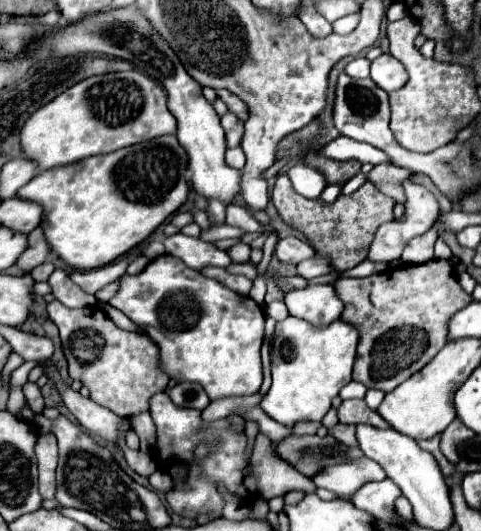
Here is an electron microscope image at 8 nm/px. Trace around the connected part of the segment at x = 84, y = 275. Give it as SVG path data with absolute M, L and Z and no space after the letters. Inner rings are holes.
M134 250L123 256L123 258L113 262L113 264L109 264L109 266L103 266L103 268L97 268L97 270L89 270L89 272L73 272L71 274L71 280L81 290L85 290L89 294L95 294L105 284L115 282L119 276L123 276L125 270L127 270L127 266L129 266L129 262L140 254L140 251L136 252Z

